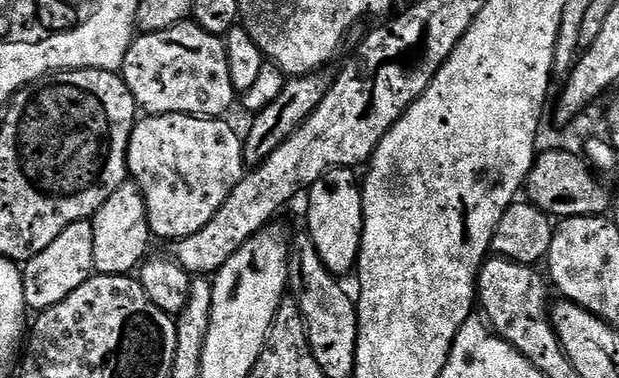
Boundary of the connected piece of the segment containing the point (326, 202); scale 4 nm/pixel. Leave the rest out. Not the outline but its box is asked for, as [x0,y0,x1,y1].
[307,169,363,275]

